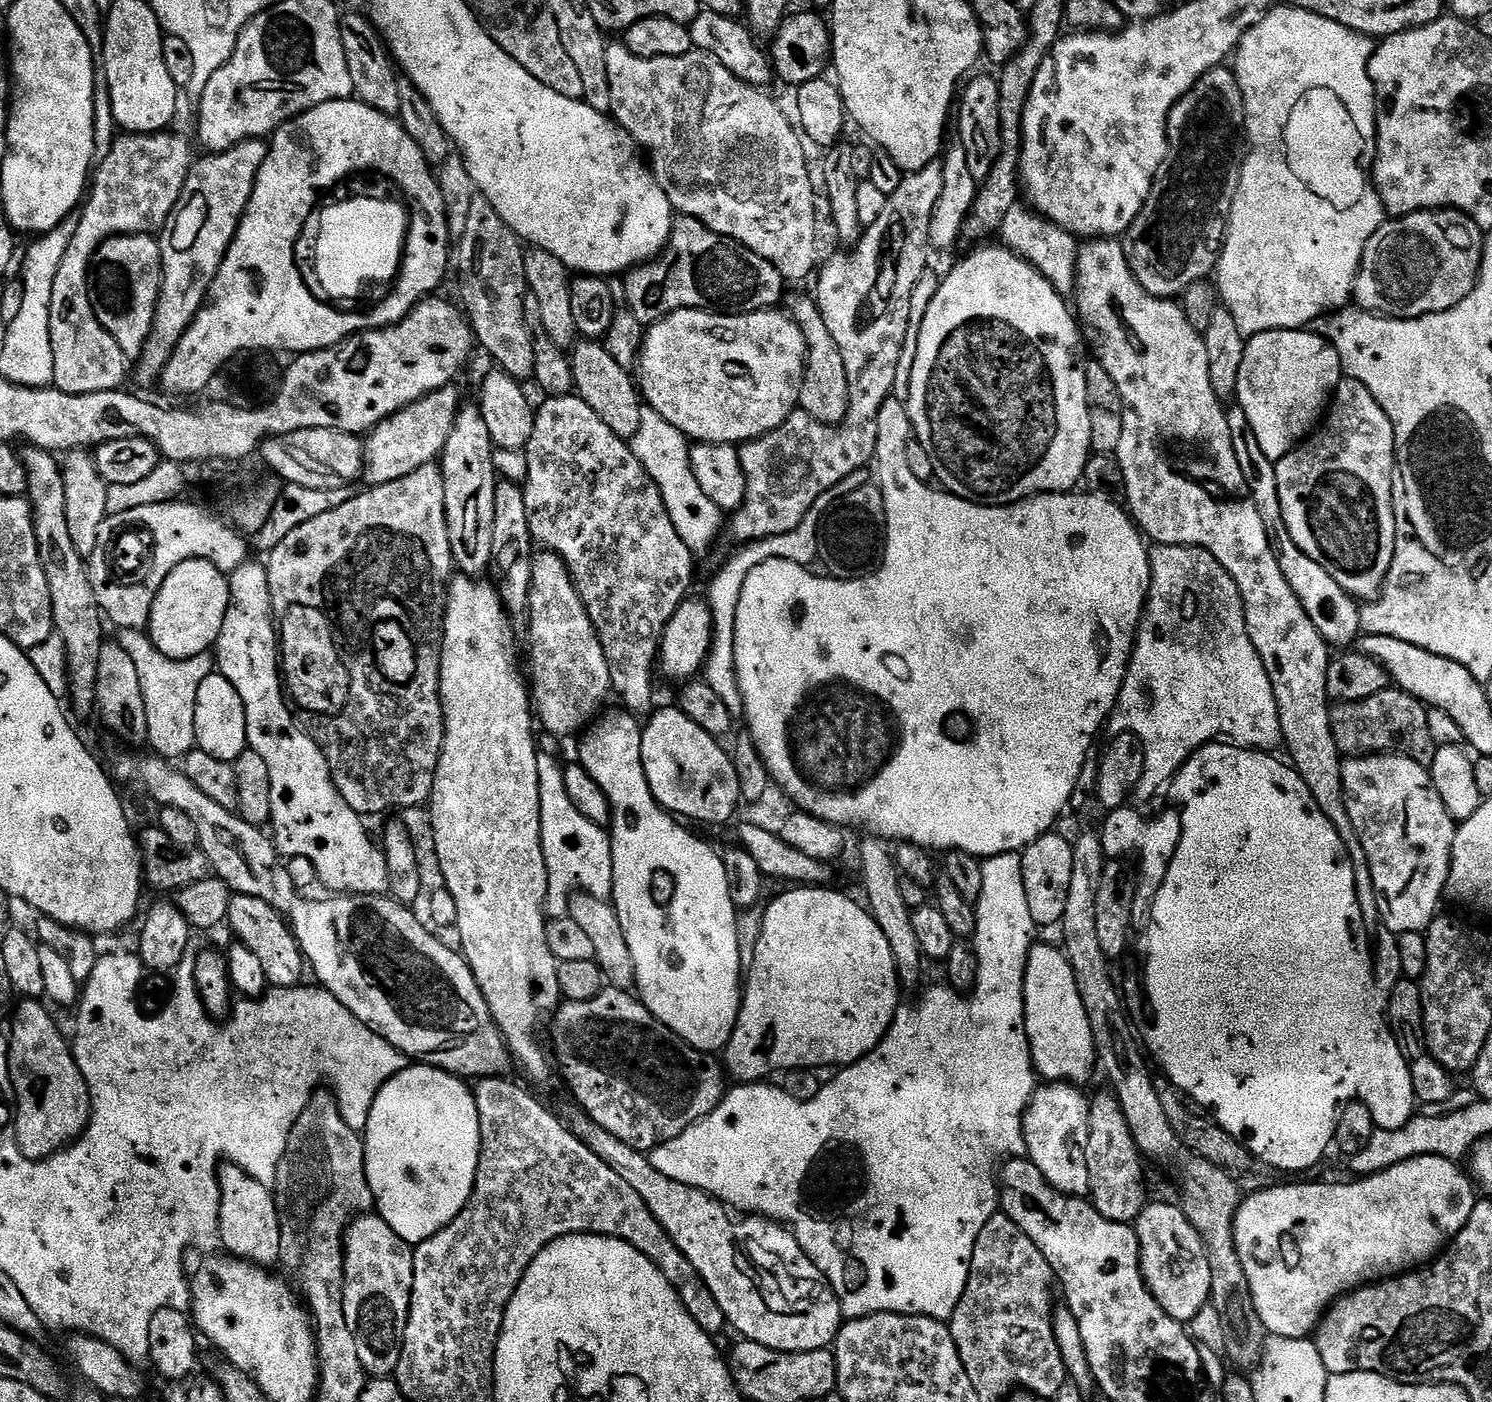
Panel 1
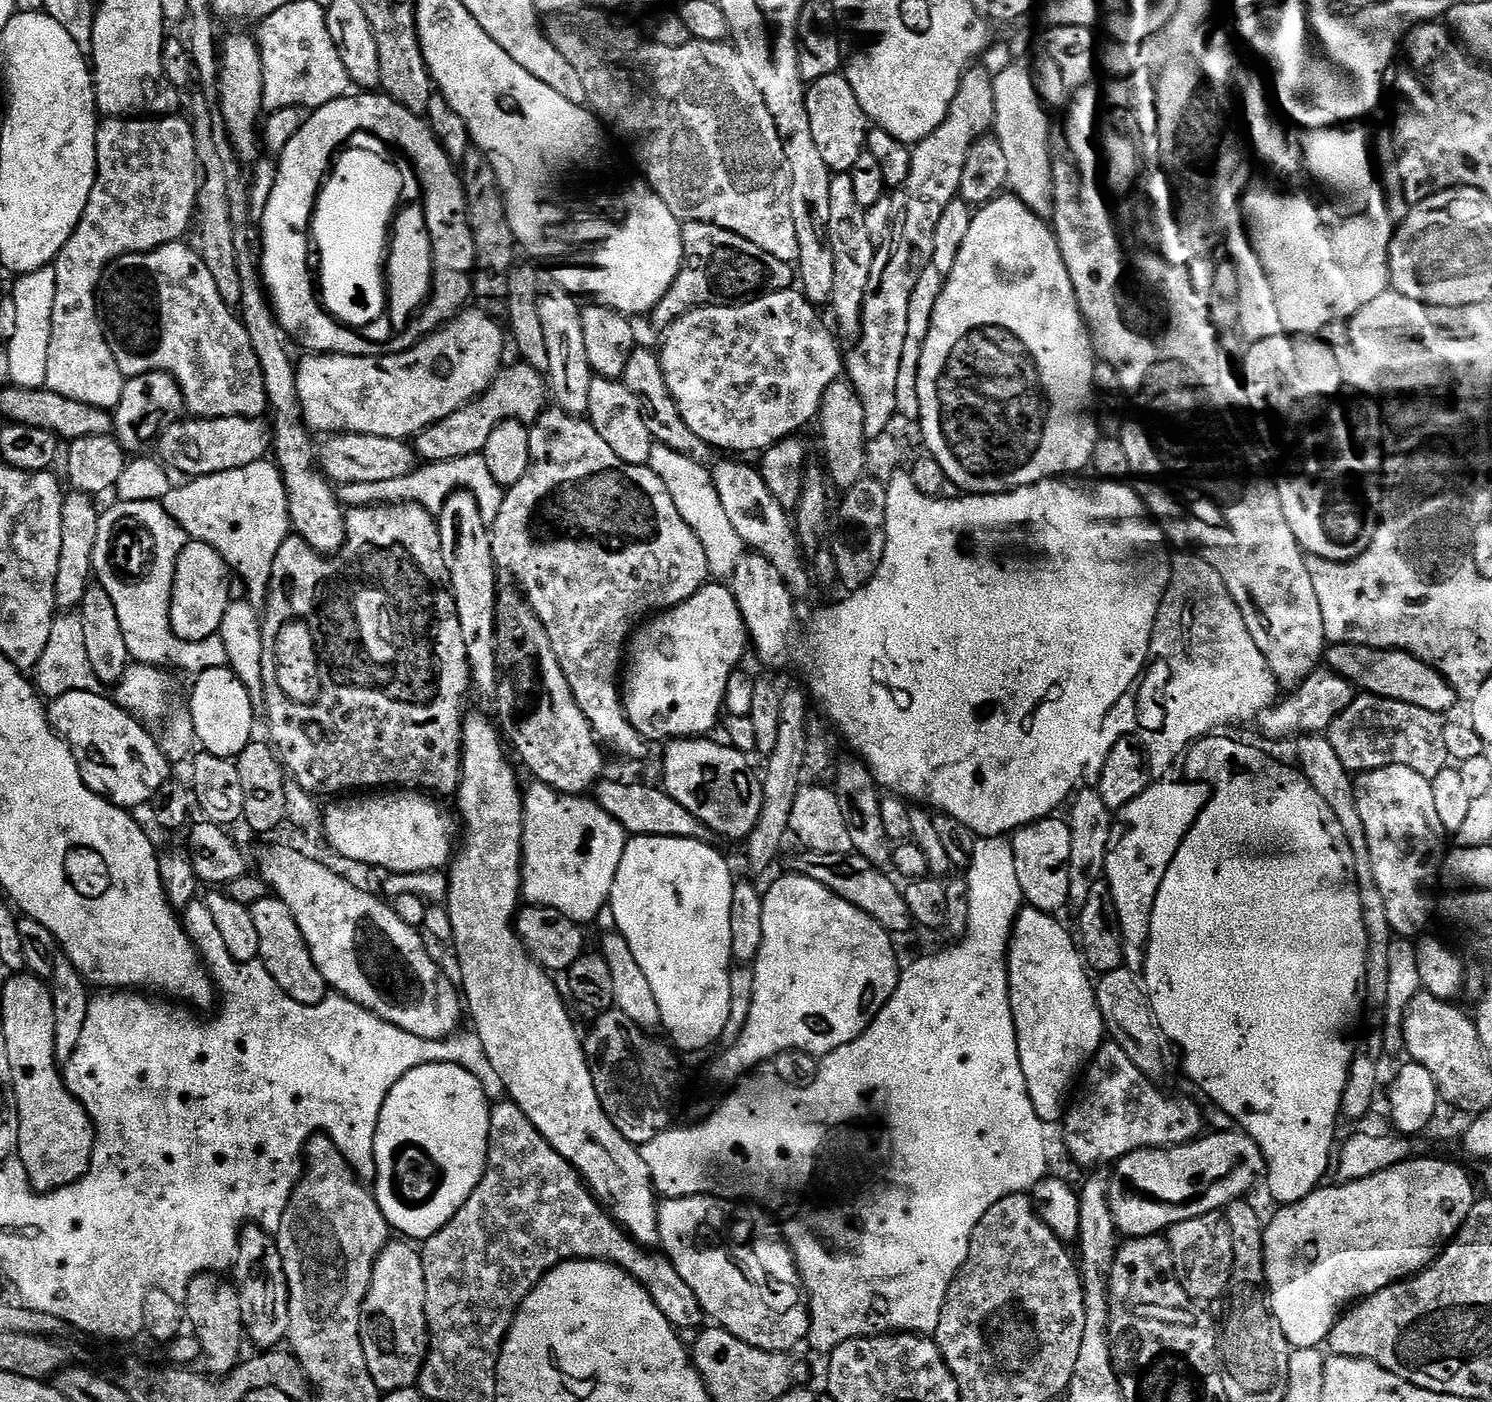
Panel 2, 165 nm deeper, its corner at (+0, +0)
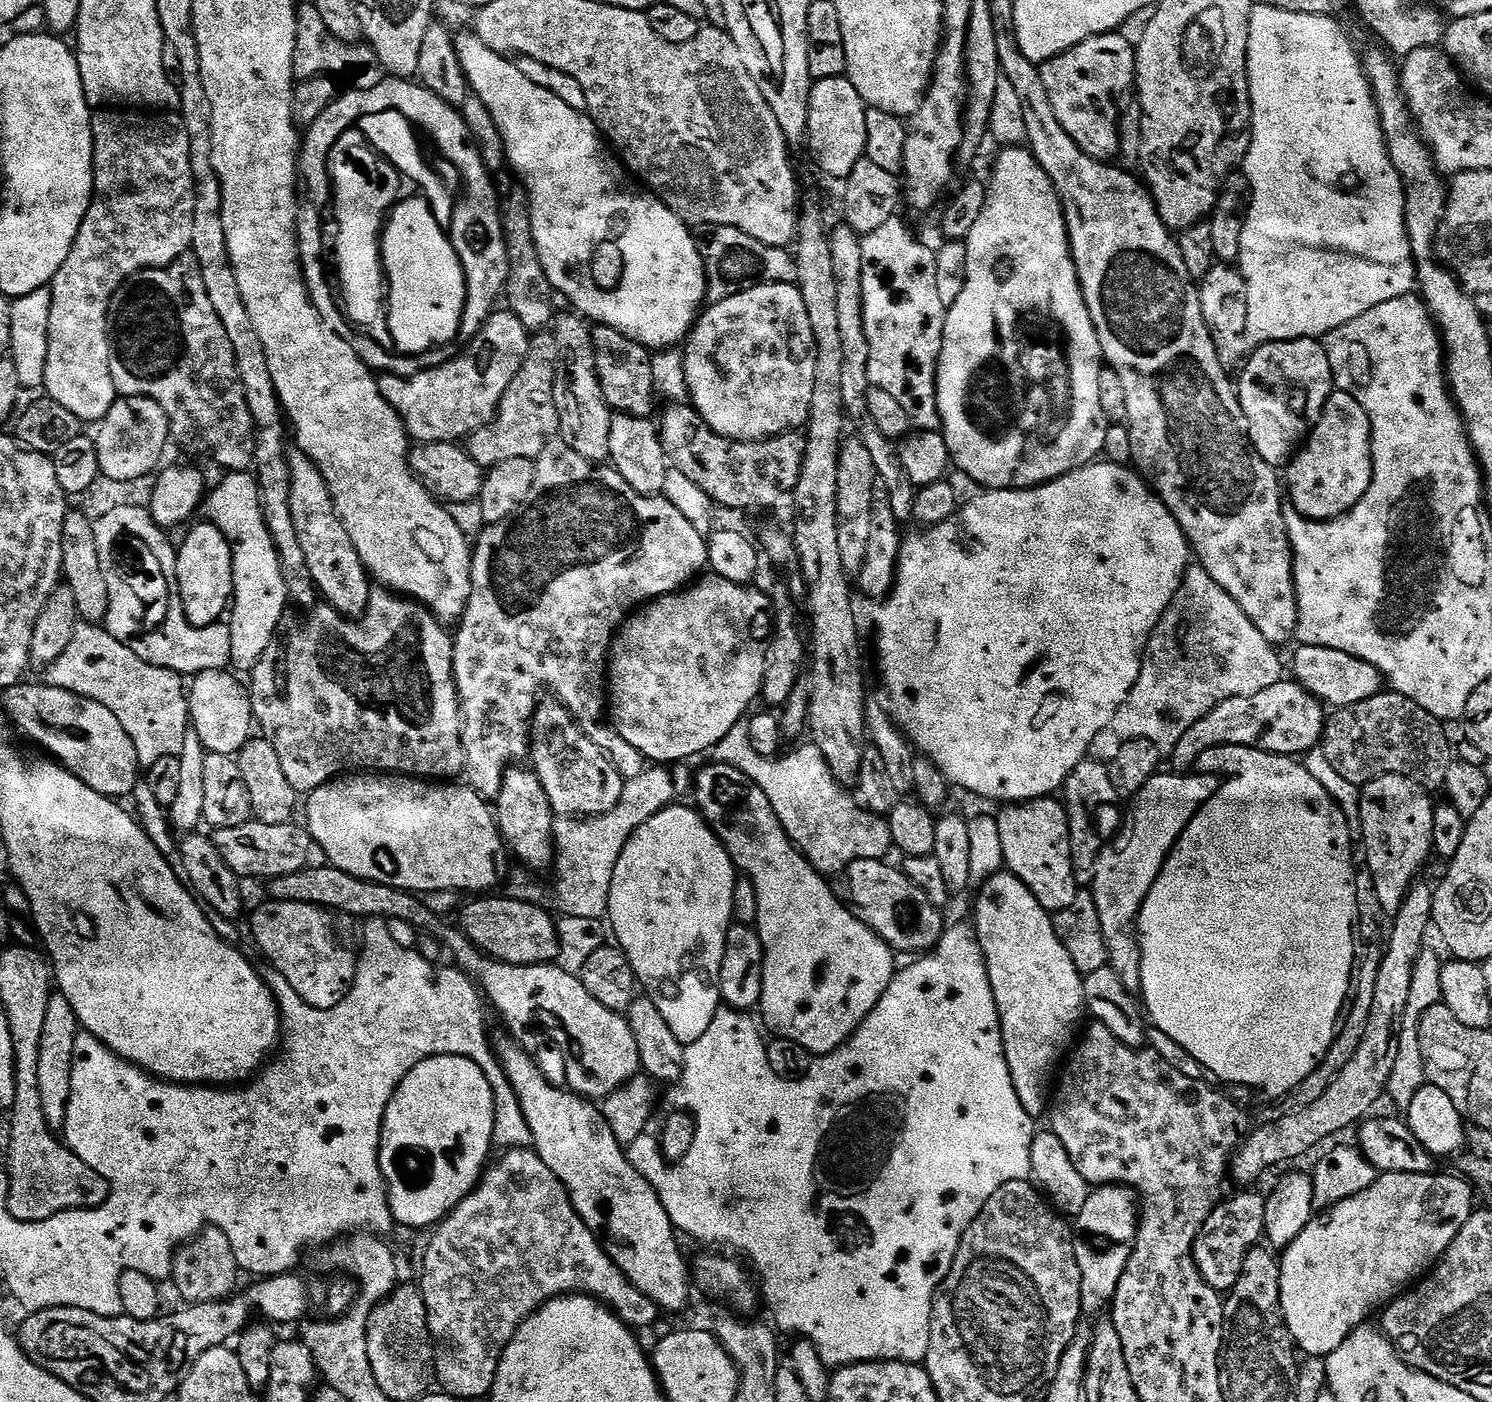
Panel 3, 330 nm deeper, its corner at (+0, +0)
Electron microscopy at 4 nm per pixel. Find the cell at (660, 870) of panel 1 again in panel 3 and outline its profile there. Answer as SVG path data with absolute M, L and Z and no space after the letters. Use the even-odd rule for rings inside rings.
M680 802L645 822L626 842L622 858L614 866L606 913L611 935L616 935L615 943L629 958L639 987L662 1010L674 1038L685 1046L698 1042L710 1030L710 1022L722 1006L720 971L726 934L734 923L732 903L737 879L738 869L712 827L695 807L683 808Z

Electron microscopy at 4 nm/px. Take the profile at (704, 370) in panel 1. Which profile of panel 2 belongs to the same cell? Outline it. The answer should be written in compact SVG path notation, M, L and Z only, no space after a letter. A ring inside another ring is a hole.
M800 290L775 292L759 296L757 300L741 302L722 308L695 308L693 312L686 313L678 322L674 322L663 333L662 343L658 349L662 362L662 374L666 374L666 386L670 386L670 394L678 406L678 414L682 414L682 422L702 438L713 450L722 451L724 454L744 454L740 452L763 453L764 449L774 446L780 440L786 440L797 435L799 428L804 428L808 423L815 421L820 415L820 403L830 385L841 379L846 368L846 360L840 356L840 348L836 345L837 337L833 329L824 325L824 320L819 316L817 305L808 301L807 296Z

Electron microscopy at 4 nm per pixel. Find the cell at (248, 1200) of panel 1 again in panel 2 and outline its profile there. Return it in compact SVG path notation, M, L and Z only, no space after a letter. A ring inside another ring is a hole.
M259 1226L241 1228L234 1283L242 1302L242 1322L247 1339L251 1343L253 1340L257 1344L255 1347L260 1350L272 1350L283 1345L288 1339L290 1306L282 1254L273 1233L266 1232Z

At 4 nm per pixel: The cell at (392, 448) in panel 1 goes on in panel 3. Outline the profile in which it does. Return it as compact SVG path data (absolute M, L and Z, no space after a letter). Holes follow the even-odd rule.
M537 335L531 341L528 359L520 367L514 382L510 382L502 398L496 417L486 426L482 426L482 430L467 437L468 452L480 468L487 470L502 462L510 462L510 458L535 461L542 454L542 450L546 450L549 442L557 439L560 431L560 415L554 402L557 363L555 335Z

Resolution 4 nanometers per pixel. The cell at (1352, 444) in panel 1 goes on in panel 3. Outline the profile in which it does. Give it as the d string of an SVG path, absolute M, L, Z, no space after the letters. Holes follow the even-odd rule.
M1336 390L1322 410L1322 418L1287 465L1286 496L1305 520L1327 522L1344 516L1372 485L1372 427L1362 406L1350 394Z

